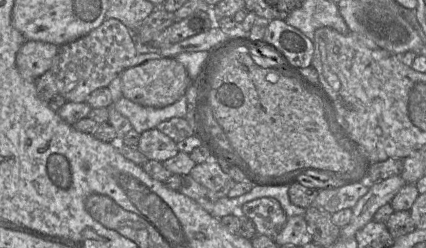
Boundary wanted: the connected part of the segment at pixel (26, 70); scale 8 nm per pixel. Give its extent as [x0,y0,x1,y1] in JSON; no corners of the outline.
[16,40,58,81]

